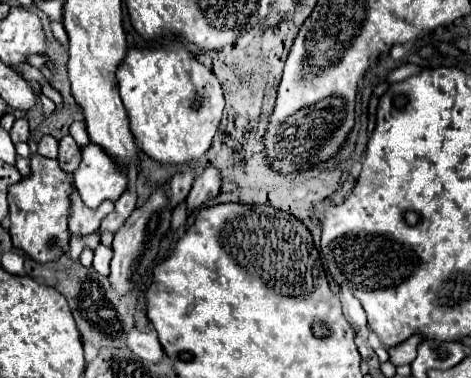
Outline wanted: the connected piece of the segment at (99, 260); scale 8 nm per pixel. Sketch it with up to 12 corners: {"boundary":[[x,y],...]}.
{"boundary":[[100,245],[94,251],[92,269],[108,275],[112,249]]}

